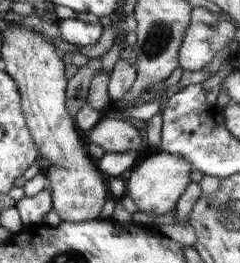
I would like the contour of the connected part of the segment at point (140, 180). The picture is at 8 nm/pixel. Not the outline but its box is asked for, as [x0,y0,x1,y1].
[125,152,193,214]

